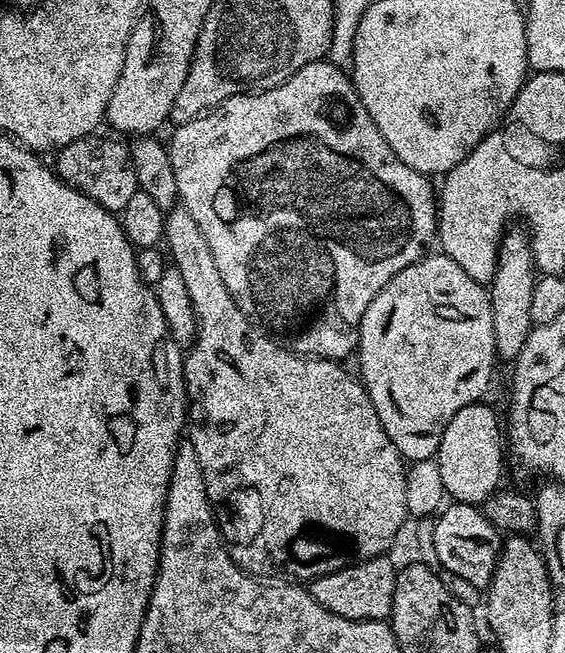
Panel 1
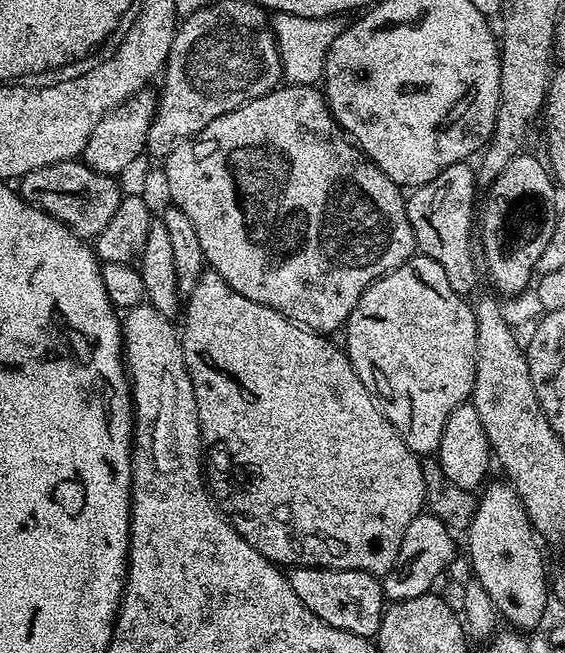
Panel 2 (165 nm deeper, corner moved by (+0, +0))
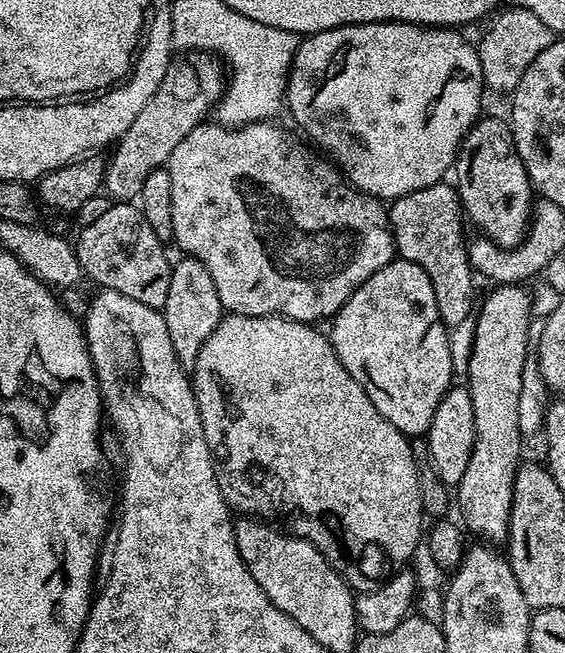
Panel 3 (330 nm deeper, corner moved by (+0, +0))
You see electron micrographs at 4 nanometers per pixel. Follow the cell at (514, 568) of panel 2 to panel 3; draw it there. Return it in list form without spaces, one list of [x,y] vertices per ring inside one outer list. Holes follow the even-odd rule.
[[[501,284],[491,290],[493,292],[485,298],[481,308],[479,305],[474,316],[476,329],[472,332],[466,381],[470,402],[474,402],[474,450],[470,450],[466,474],[462,474],[459,484],[455,485],[454,496],[460,499],[463,527],[471,535],[473,532],[481,536],[484,539],[481,541],[500,546],[508,539],[514,478],[522,463],[520,447],[526,444],[519,433],[518,400],[523,363],[530,343],[528,327],[534,321],[534,313],[527,287]]]

